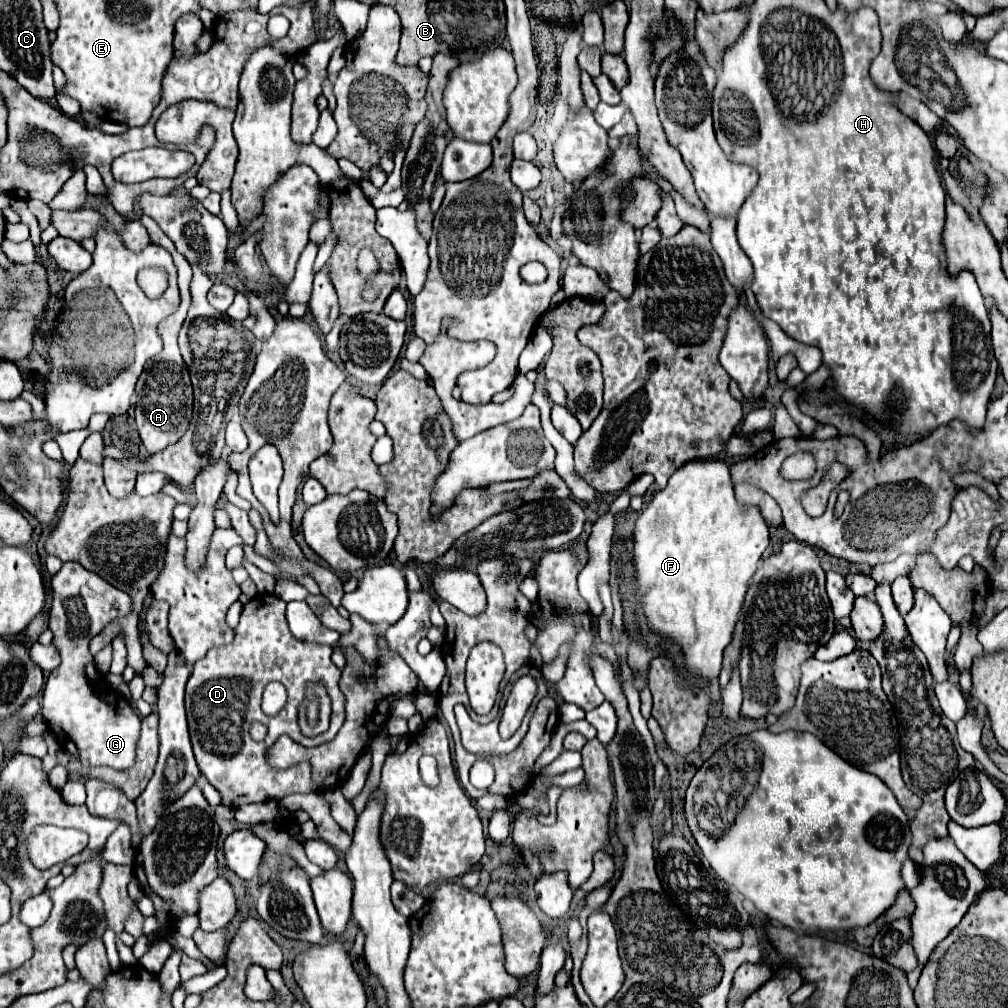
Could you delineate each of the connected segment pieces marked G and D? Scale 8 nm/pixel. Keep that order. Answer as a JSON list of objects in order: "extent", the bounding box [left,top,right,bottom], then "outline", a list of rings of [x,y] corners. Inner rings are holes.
[{"extent":[42,563,140,771],"outline":[[[64,563],[62,569],[52,577],[52,609],[50,609],[50,631],[54,633],[54,645],[62,657],[62,663],[48,675],[44,691],[42,691],[42,715],[48,719],[48,727],[54,735],[58,735],[64,749],[68,745],[76,747],[76,753],[80,761],[88,767],[112,767],[118,771],[126,771],[136,761],[136,743],[140,737],[140,717],[130,707],[128,699],[124,699],[120,693],[110,689],[108,681],[102,679],[102,673],[94,665],[94,657],[88,649],[88,643],[94,635],[98,635],[110,621],[124,617],[132,611],[132,599],[128,593],[116,589],[96,573],[80,567],[78,563]]]},{"extent":[186,593,346,807],"outline":[[[260,593],[254,599],[250,599],[244,605],[242,615],[240,615],[240,623],[234,629],[234,641],[230,645],[210,649],[204,659],[196,661],[194,669],[192,669],[192,675],[190,675],[188,683],[186,683],[186,717],[188,717],[194,755],[196,755],[200,771],[220,791],[222,803],[226,807],[230,807],[230,805],[234,807],[234,805],[242,805],[242,803],[258,803],[258,801],[266,801],[266,799],[280,801],[282,797],[286,797],[290,793],[310,793],[310,791],[314,791],[312,771],[310,771],[312,767],[310,767],[308,761],[298,763],[298,765],[294,765],[290,769],[274,769],[268,763],[268,751],[272,749],[272,745],[276,743],[276,739],[280,735],[290,735],[296,743],[306,745],[306,747],[322,745],[326,741],[332,741],[332,737],[336,737],[338,729],[344,723],[344,701],[346,699],[344,699],[342,691],[338,689],[340,669],[330,659],[332,647],[298,641],[288,629],[284,611],[286,611],[286,603],[278,595]],[[270,681],[280,681],[288,691],[286,705],[274,717],[268,717],[260,709],[262,691]],[[308,681],[322,681],[326,691],[328,691],[328,695],[330,695],[330,701],[332,701],[330,727],[328,727],[326,733],[316,735],[316,737],[302,735],[302,731],[298,727],[298,705],[304,699],[304,691],[306,691]],[[252,721],[260,721],[260,723],[264,723],[268,727],[268,735],[266,735],[264,741],[252,741],[252,737],[248,733]]]}]

